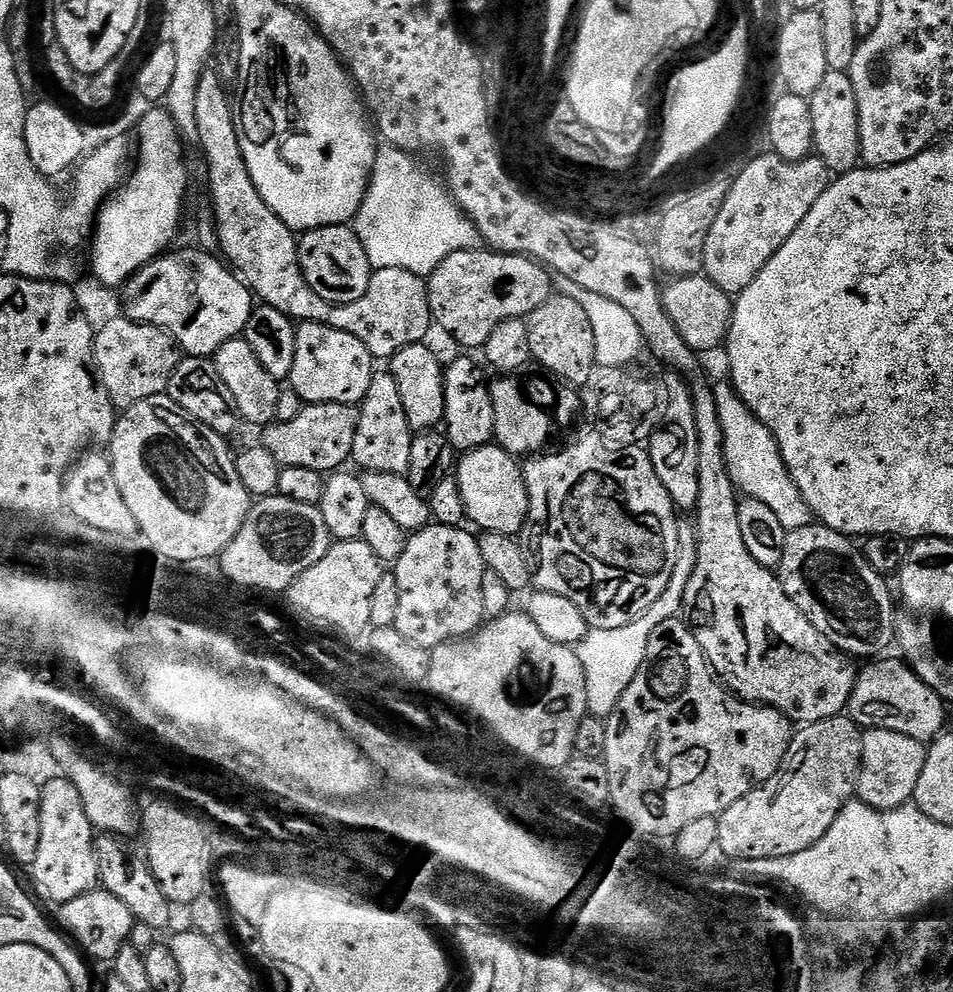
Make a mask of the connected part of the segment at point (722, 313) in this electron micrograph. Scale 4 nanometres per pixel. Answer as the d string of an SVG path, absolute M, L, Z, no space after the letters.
M703 274L672 278L669 279L667 283L669 284L664 284L662 288L664 310L670 318L670 322L672 322L678 330L678 334L682 334L686 346L690 346L692 351L697 354L712 352L719 344L721 347L728 339L728 328L732 324L733 297L729 295L729 293L723 292L713 280L709 280L708 277Z

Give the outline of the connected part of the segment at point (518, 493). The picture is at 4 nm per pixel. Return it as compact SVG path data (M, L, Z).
M495 442L484 444L459 457L454 479L460 488L467 519L473 520L477 529L507 536L523 533L524 520L528 517L528 488L524 485L524 470L517 457Z

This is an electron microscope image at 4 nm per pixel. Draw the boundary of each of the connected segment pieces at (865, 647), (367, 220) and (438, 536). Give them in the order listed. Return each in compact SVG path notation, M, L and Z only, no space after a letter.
M813 522L802 526L798 530L787 533L784 538L784 547L782 548L782 558L778 565L778 575L780 577L780 585L782 590L786 594L786 598L790 598L790 602L794 602L794 606L798 606L798 610L802 610L804 615L810 623L813 624L814 630L818 630L818 634L822 634L830 640L830 642L843 652L845 656L849 658L857 658L856 656L872 656L868 658L876 658L881 655L880 652L884 647L891 645L894 640L894 615L892 616L892 596L888 593L885 577L879 576L874 569L872 569L866 562L863 551L859 547L856 548L851 539L847 536L843 536L841 532L835 532L830 530L826 525L819 522Z
M404 154L399 159L397 164L377 162L374 166L354 231L373 269L410 270L410 274L427 278L450 254L477 251L482 244L480 231L457 208L439 179L424 176L411 155Z
M429 523L428 527L409 535L402 554L394 561L394 575L398 584L398 612L394 614L394 626L402 638L410 638L410 642L423 648L431 650L453 640L462 640L485 623L482 578L486 569L482 562L480 541L466 529L464 526Z

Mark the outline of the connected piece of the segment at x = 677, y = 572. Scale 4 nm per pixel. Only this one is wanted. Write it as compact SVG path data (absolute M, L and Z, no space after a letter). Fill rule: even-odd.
M677 523L678 532L678 550L674 558L674 570L670 574L670 582L666 590L658 597L658 602L650 606L634 622L626 626L618 626L618 630L606 630L597 632L589 630L583 640L575 645L574 651L576 657L580 659L580 665L584 668L584 677L586 678L586 690L588 691L588 703L593 709L600 708L605 704L605 709L612 709L622 698L626 686L634 682L634 674L642 666L646 658L646 642L650 642L650 634L662 622L675 620L681 615L684 606L684 595L686 586L690 582L690 574L694 574L696 565L696 529L691 523Z

